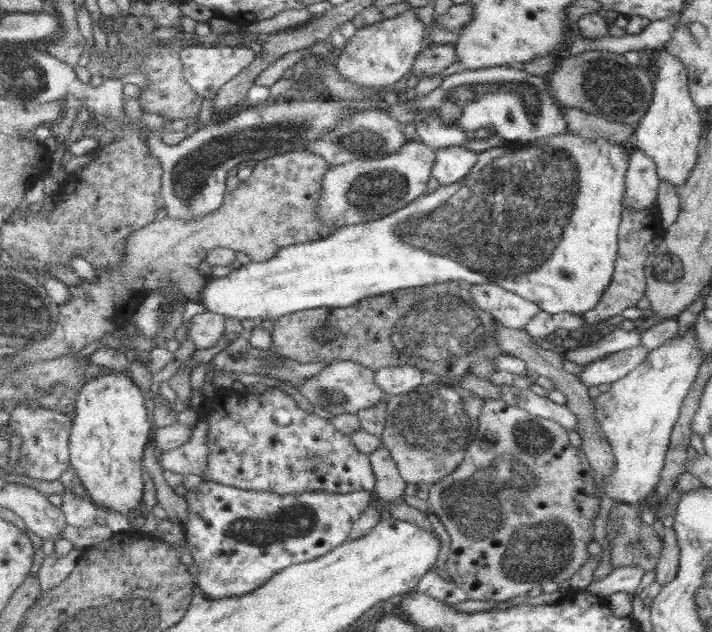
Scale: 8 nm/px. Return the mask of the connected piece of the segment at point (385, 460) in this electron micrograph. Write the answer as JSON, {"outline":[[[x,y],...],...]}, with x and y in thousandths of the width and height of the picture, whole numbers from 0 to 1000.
{"outline":[[[537,706],[520,720],[528,748],[527,788],[538,797],[566,791],[572,761],[563,753],[549,714]]]}

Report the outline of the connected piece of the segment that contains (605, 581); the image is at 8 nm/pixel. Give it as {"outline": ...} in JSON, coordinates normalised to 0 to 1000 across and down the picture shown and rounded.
{"outline":[[[865,896],[841,919],[830,919],[822,935],[841,946],[851,946],[862,937],[888,938],[897,924],[904,902],[897,896]]]}

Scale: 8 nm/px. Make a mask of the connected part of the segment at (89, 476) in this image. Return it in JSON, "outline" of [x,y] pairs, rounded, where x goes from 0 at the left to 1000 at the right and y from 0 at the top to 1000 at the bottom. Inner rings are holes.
{"outline":[[[149,582],[150,587],[139,597],[126,598],[108,622],[107,658],[103,666],[98,690],[98,712],[101,714],[101,741],[122,774],[126,788],[133,797],[142,801],[142,807],[163,807],[173,813],[181,813],[199,797],[201,778],[204,778],[202,714],[213,701],[213,688],[218,674],[209,665],[209,646],[204,646],[204,627],[198,614],[187,604],[180,584],[173,582],[163,589]]]}

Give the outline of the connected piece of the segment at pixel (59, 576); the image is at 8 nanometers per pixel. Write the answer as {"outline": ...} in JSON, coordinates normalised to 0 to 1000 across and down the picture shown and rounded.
{"outline":[[[103,867],[93,878],[80,878],[73,872],[63,881],[53,903],[56,934],[63,937],[80,930],[104,902],[111,873]]]}

